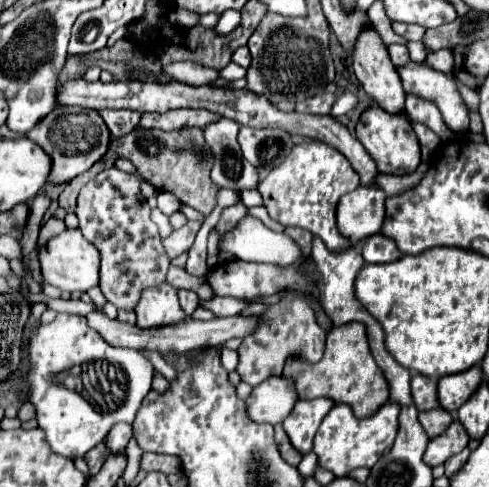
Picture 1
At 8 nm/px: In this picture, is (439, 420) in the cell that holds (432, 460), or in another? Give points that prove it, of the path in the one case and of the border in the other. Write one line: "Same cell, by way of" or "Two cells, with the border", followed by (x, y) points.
Two cells, with the border (430, 439), (444, 434), (455, 418)

